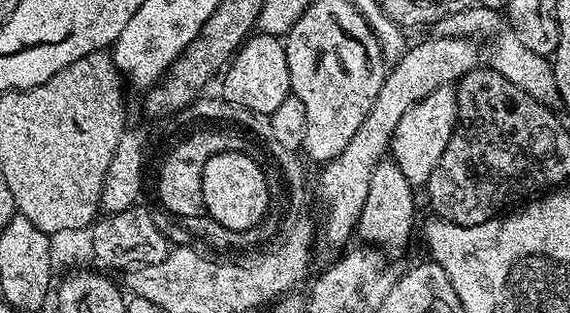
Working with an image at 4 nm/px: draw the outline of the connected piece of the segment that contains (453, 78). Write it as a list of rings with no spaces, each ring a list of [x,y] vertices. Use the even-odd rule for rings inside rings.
[[[429,37],[423,42],[416,43],[415,46],[413,43],[406,53],[387,69],[384,84],[380,84],[380,96],[376,96],[376,100],[372,104],[372,112],[368,112],[368,116],[364,116],[364,124],[360,124],[360,128],[356,128],[356,136],[352,136],[352,140],[348,140],[348,148],[344,148],[344,152],[340,152],[340,156],[336,156],[319,169],[322,170],[318,174],[319,180],[322,181],[320,238],[321,241],[323,238],[330,246],[344,245],[349,240],[350,234],[352,238],[355,233],[358,217],[364,208],[364,200],[368,197],[368,184],[372,180],[372,172],[376,168],[376,164],[387,157],[390,139],[394,137],[396,124],[400,124],[400,116],[404,116],[404,112],[408,112],[408,108],[412,108],[412,104],[424,100],[424,96],[428,96],[432,92],[436,92],[436,88],[457,83],[458,79],[464,77],[468,72],[479,69],[479,43],[475,39]]]

